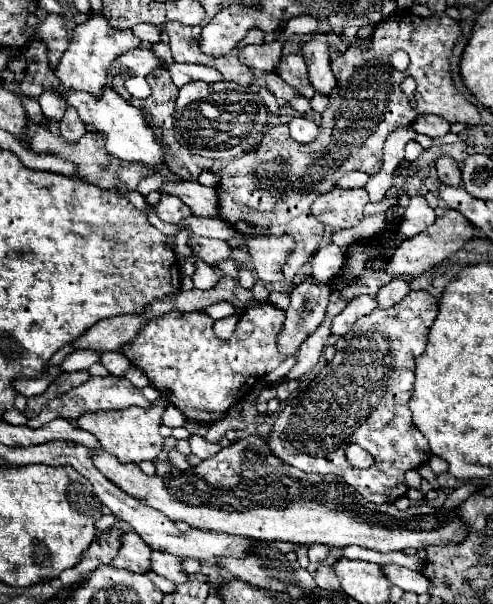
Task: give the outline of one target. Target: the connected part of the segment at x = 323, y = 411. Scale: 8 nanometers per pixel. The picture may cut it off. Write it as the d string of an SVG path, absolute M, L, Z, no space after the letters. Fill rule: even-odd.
M414 290L398 304L388 310L376 308L372 314L362 316L350 332L336 340L336 356L328 362L318 376L298 392L288 404L278 412L268 444L274 456L278 456L284 464L290 464L302 472L316 474L336 474L346 484L350 484L358 494L362 494L368 502L394 502L406 494L404 488L404 472L418 468L428 462L430 448L428 440L418 432L412 422L412 412L408 408L408 400L414 384L414 366L418 354L424 352L428 342L428 330L438 316L438 298L430 296L426 290ZM358 444L368 454L372 454L374 464L366 470L352 468L346 462L346 446Z

